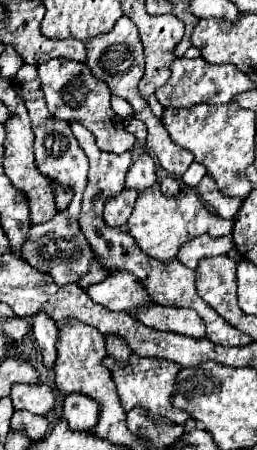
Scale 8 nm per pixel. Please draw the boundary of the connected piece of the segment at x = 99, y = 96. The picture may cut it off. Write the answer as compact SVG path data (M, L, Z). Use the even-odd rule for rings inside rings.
M54 58L38 66L38 76L42 82L46 106L54 118L66 120L66 122L78 120L96 136L96 144L104 152L122 154L134 146L136 142L134 134L126 132L124 120L116 116L110 106L110 98L112 98L110 88L106 86L106 82L94 78L90 74L90 68L84 62L70 62L66 58Z

